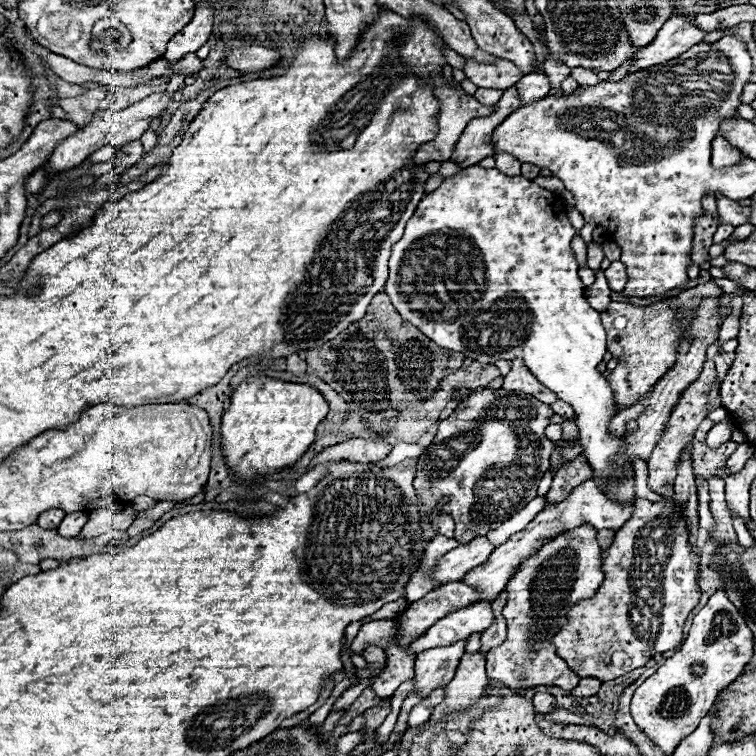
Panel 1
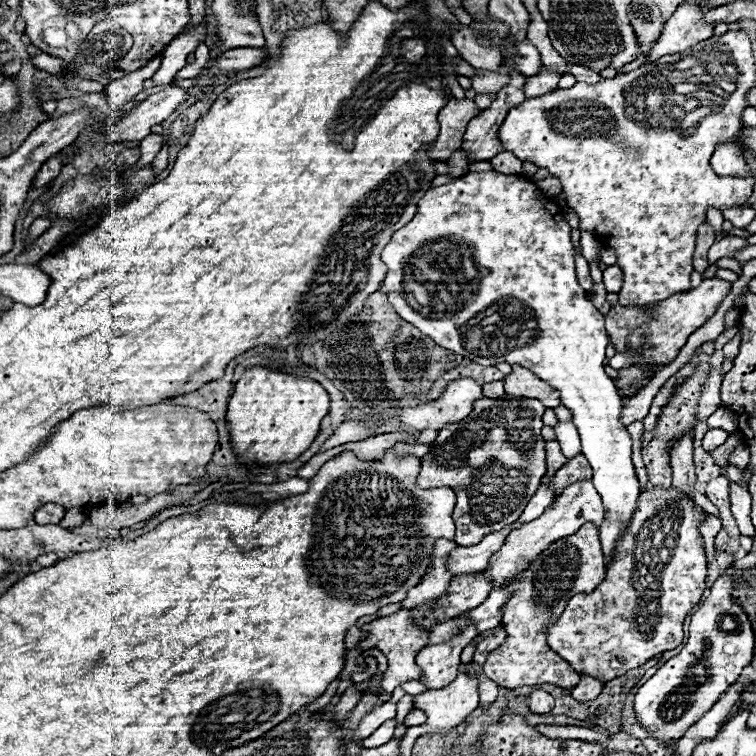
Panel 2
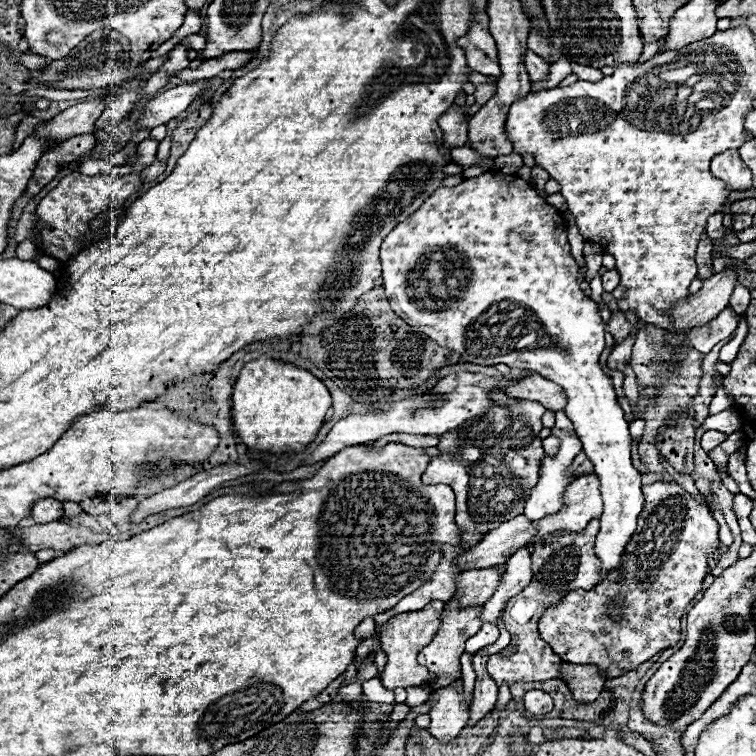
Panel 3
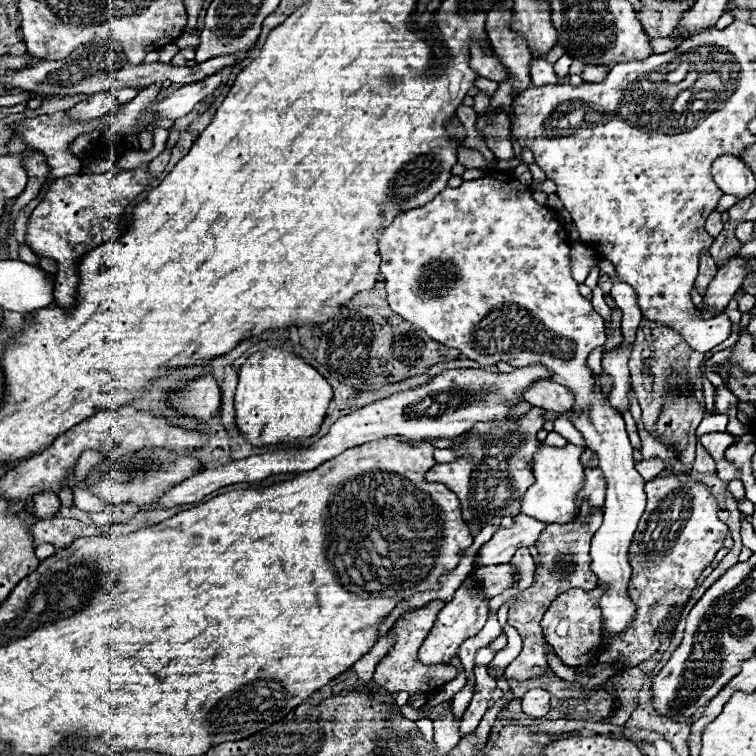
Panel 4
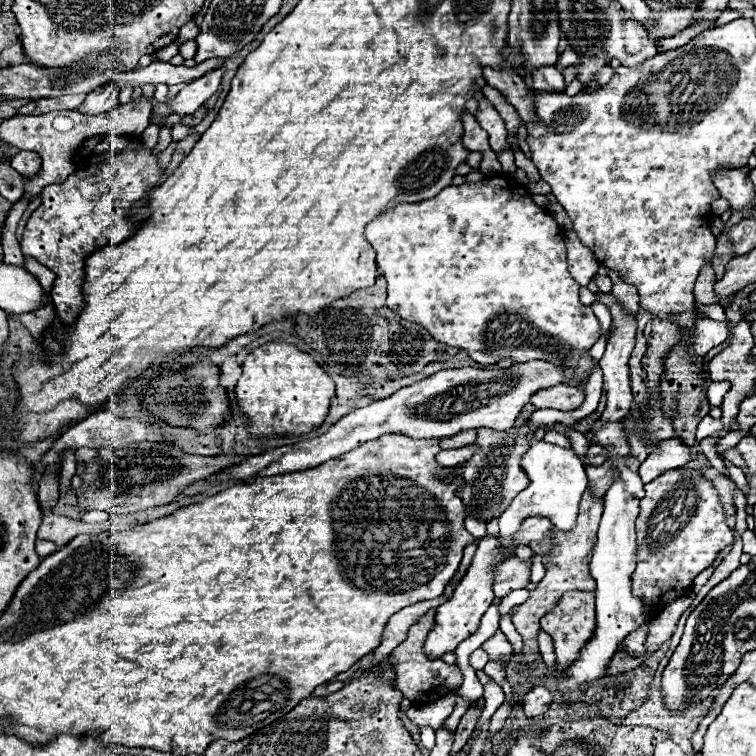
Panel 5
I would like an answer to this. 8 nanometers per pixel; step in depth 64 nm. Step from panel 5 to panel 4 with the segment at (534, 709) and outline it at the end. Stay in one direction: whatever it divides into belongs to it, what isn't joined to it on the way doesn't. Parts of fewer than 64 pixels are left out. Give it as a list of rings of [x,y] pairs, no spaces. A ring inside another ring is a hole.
[[[542,688],[528,690],[522,698],[522,712],[526,712],[532,718],[544,718],[550,710],[550,694]]]

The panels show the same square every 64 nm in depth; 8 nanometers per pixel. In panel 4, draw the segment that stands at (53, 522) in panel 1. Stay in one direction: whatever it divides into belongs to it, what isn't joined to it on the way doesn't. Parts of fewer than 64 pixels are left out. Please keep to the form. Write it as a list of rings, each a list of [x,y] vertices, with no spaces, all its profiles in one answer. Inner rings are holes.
[[[40,492],[36,494],[34,498],[34,506],[32,506],[32,512],[36,516],[36,520],[44,520],[44,518],[50,518],[58,512],[60,508],[60,500],[54,492]]]

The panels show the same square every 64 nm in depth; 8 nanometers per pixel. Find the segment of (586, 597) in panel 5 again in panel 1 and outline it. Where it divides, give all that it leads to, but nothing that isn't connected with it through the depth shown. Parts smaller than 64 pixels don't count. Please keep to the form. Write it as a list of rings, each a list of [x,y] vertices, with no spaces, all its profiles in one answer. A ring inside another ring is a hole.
[[[638,498],[638,500],[634,502],[632,518],[616,532],[616,538],[614,538],[612,546],[608,548],[608,554],[606,554],[606,558],[604,558],[604,564],[602,564],[602,570],[604,570],[604,576],[606,576],[604,582],[600,584],[600,588],[596,590],[596,594],[594,594],[592,598],[580,600],[580,602],[576,602],[576,604],[570,608],[570,612],[568,612],[568,616],[566,616],[566,624],[554,634],[554,640],[552,640],[558,656],[564,658],[566,664],[568,664],[578,676],[582,676],[582,678],[592,676],[592,678],[598,678],[598,680],[602,680],[602,682],[614,680],[614,678],[624,676],[626,672],[630,672],[630,670],[634,670],[634,668],[644,666],[654,654],[662,654],[662,652],[666,652],[666,650],[676,650],[676,648],[682,644],[682,626],[684,626],[690,610],[692,610],[694,606],[698,606],[698,600],[700,600],[700,594],[702,594],[702,592],[700,592],[700,586],[698,586],[698,578],[700,578],[700,556],[698,556],[698,552],[690,546],[688,538],[690,538],[690,532],[688,532],[688,522],[686,522],[686,516],[684,516],[684,508],[680,508],[678,504],[674,504],[674,498],[660,498],[658,502],[650,502],[650,500]]]

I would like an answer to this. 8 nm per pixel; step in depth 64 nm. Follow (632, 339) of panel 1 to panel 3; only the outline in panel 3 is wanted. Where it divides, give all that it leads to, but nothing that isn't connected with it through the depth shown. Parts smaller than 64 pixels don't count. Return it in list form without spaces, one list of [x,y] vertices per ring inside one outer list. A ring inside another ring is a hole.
[[[722,270],[718,274],[714,274],[710,280],[706,280],[702,284],[702,288],[696,292],[696,296],[688,296],[688,300],[684,300],[682,304],[676,304],[676,308],[672,310],[672,318],[674,318],[674,326],[678,328],[676,332],[672,332],[670,342],[678,344],[684,342],[684,328],[692,328],[692,326],[700,326],[710,322],[712,318],[716,318],[730,300],[732,290],[736,288],[736,270]],[[620,310],[618,314],[612,314],[612,320],[608,322],[608,328],[610,328],[610,332],[612,332],[612,336],[614,336],[616,344],[620,344],[620,342],[628,336],[630,326],[628,326],[628,322],[626,322],[626,318],[624,318],[624,312],[622,312],[622,310]]]

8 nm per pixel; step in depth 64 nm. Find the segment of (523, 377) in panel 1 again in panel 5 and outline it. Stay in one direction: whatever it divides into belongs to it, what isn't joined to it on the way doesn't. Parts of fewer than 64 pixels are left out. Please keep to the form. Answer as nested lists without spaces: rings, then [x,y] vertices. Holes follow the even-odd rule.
[[[556,384],[552,388],[536,392],[530,402],[536,408],[554,408],[562,412],[574,412],[582,406],[584,398],[586,398],[586,392],[582,388],[568,386],[568,384]]]

